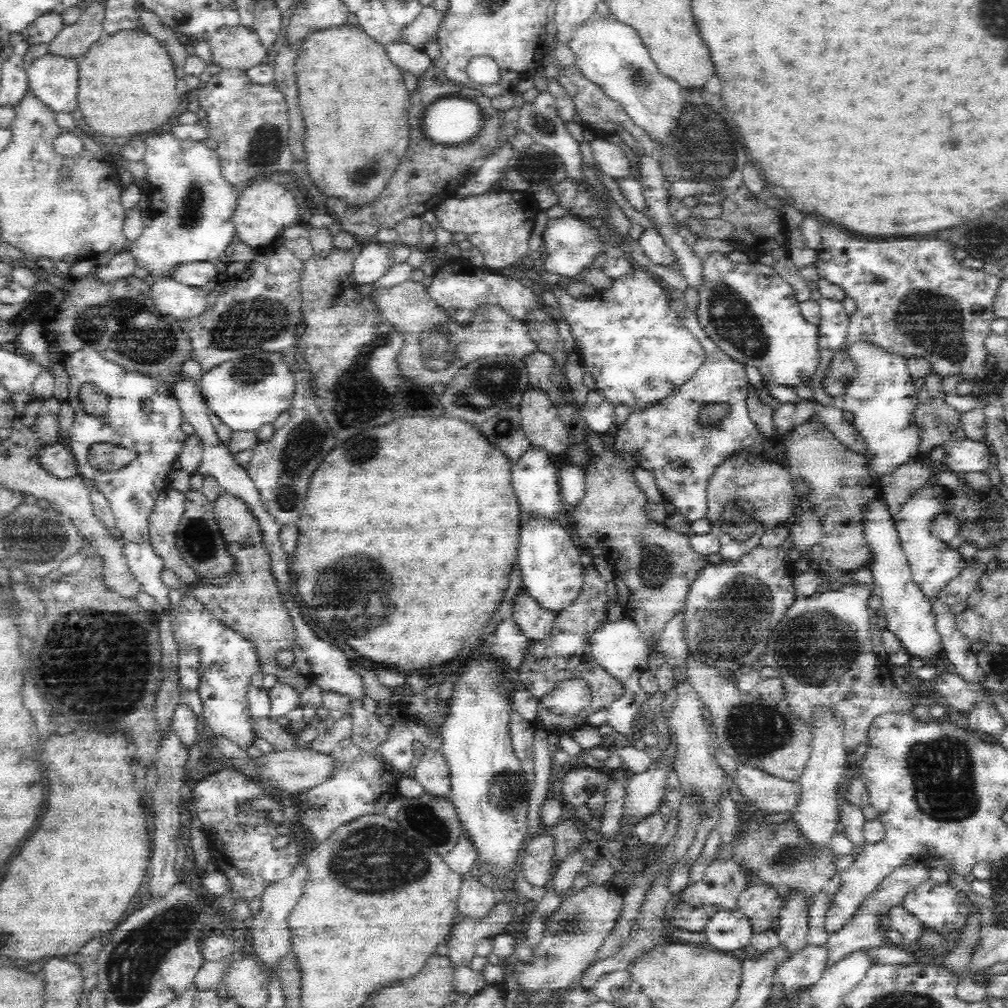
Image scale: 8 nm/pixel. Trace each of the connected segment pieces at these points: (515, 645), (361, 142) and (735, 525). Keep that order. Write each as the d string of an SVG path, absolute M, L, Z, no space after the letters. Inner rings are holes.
M504 620L494 634L495 653L499 654L501 660L508 670L519 670L524 662L529 640L522 635L515 620Z
M346 24L338 28L312 33L302 43L297 52L295 72L299 107L303 114L304 128L306 128L304 142L302 142L304 146L302 147L304 147L304 152L306 152L305 166L308 166L308 174L310 174L312 184L320 190L323 196L326 196L328 201L340 203L348 213L353 213L363 209L365 206L371 205L384 192L386 185L391 181L392 175L403 161L402 158L405 158L404 154L406 154L408 142L410 142L410 136L408 136L408 130L410 130L408 128L408 108L410 108L410 102L408 102L408 98L411 92L405 87L402 71L397 66L394 66L394 63L388 58L383 45L370 38L359 26Z
M744 453L729 458L711 478L711 486L708 493L707 519L711 524L711 533L718 537L720 548L719 553L722 559L732 561L747 554L760 544L760 534L776 524L789 523L794 504L798 504L795 499L795 489L791 481L788 470L775 462L770 462L762 457L754 459Z

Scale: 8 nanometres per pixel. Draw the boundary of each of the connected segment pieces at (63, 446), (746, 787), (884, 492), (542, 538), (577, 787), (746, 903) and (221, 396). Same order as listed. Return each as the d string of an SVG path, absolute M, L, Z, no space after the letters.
M65 442L40 446L34 454L36 463L57 479L79 476L76 459Z
M750 764L738 766L735 782L760 814L794 812L803 792L800 782L784 781Z
M914 460L898 466L896 470L884 476L877 477L880 485L880 500L886 505L892 518L901 511L914 492L927 484L931 474L930 469Z
M532 518L521 523L517 558L523 588L540 608L557 616L578 598L585 568L579 558L580 549L568 525Z
M589 767L579 770L568 771L562 778L560 790L564 803L574 806L577 809L586 808L588 798L594 790L608 778L603 773Z
M757 884L750 886L739 898L738 906L735 911L741 912L752 925L755 933L766 932L775 929L783 903L777 898L776 892L766 884Z
M254 353L213 366L198 379L202 396L211 414L214 414L224 426L232 432L250 432L258 430L262 424L277 421L277 417L292 405L295 380L288 367L282 361L283 356L274 353Z

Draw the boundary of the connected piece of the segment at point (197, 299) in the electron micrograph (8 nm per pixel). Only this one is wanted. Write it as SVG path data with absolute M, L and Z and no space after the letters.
M171 277L155 279L151 294L160 313L179 321L196 318L206 310L207 295L201 288L180 283Z

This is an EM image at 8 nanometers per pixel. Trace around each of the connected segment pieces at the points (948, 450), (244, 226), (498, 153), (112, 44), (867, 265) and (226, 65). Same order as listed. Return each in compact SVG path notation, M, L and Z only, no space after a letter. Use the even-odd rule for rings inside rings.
M964 438L945 442L942 447L945 452L943 462L948 466L948 470L959 477L966 472L986 472L989 468L991 450L984 443Z
M272 180L254 181L254 184L247 185L238 197L233 214L235 235L253 249L264 246L281 238L286 228L298 224L304 214L298 207L294 194L286 190L286 184Z
M508 142L498 146L487 156L486 162L477 170L474 179L464 179L463 185L457 190L457 197L463 199L464 196L488 193L490 186L504 176L513 151Z
M120 31L111 37L98 39L86 54L76 58L79 78L77 83L77 109L83 114L83 126L98 138L124 142L143 138L162 130L174 122L180 94L176 92L177 77L166 47L145 31Z
M832 224L824 226L821 233L823 241L820 248L817 248L816 261L820 279L824 278L828 282L842 287L847 297L854 299L858 303L858 310L851 315L848 334L846 334L846 340L844 340L846 346L854 346L858 342L868 342L868 344L872 344L872 346L888 352L888 354L896 354L906 359L926 357L932 364L931 368L944 377L964 374L965 378L971 377L975 379L983 378L986 375L990 369L986 363L987 353L985 352L984 344L986 338L991 334L991 323L995 318L993 303L1002 280L1001 275L992 276L992 274L988 274L983 269L975 270L964 266L962 261L954 256L954 246L948 244L946 240L940 240L940 238L934 238L934 240L882 240L882 242L880 240L864 240L864 238L850 236L848 232L840 230L840 228L834 228Z
M222 26L207 42L213 63L223 69L247 72L254 66L270 62L271 51L264 46L259 34L248 26Z

